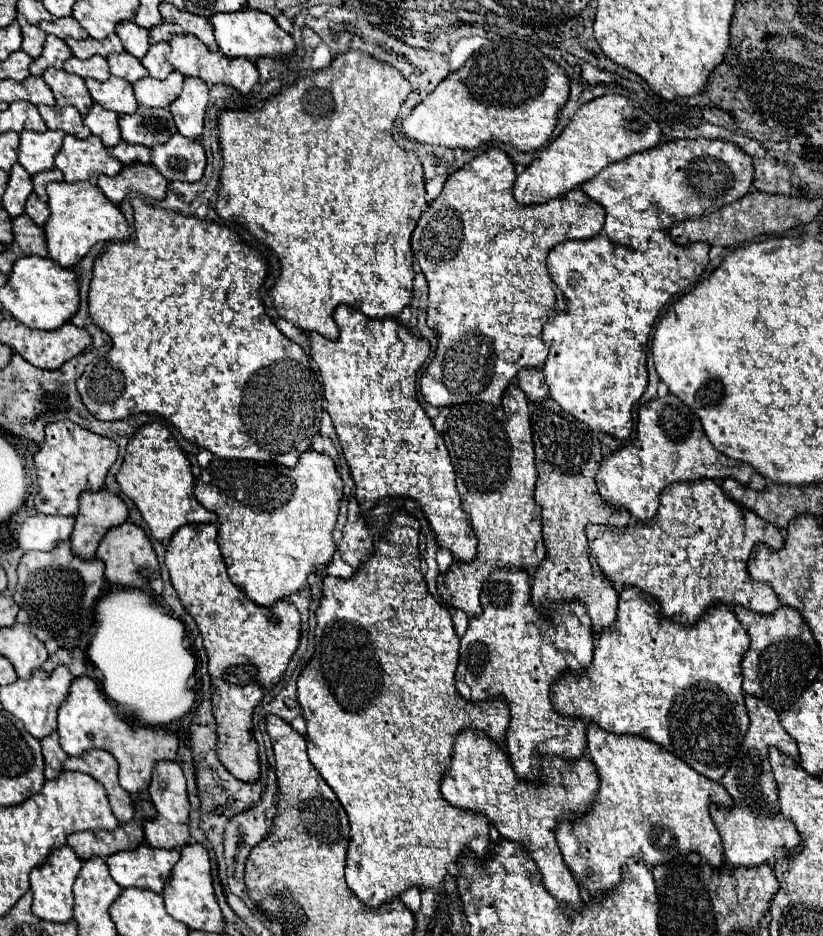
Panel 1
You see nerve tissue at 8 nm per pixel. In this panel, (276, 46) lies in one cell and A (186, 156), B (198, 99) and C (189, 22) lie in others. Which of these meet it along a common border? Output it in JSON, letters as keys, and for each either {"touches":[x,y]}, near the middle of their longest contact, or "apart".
{"A":"apart","B":"apart","C":{"touches":[214,34]}}

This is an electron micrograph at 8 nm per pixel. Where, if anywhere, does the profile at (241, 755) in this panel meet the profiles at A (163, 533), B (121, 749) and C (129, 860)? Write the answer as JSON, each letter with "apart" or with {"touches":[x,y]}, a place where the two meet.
{"A":{"touches":[189,523]},"B":"apart","C":"apart"}

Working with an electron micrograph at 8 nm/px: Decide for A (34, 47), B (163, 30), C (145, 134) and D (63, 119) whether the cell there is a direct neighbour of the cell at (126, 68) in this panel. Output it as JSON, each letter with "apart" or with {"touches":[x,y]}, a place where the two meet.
{"A":"apart","B":"apart","C":"apart","D":"apart"}

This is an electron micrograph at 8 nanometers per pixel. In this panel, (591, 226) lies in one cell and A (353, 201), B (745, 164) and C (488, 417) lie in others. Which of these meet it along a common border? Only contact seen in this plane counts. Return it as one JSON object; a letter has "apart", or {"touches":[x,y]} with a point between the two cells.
{"A":{"touches":[412,232]},"B":{"touches":[598,203]},"C":{"touches":[482,400]}}

